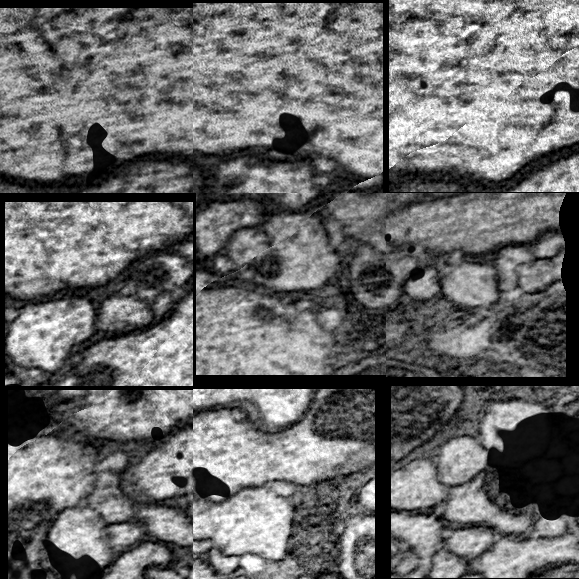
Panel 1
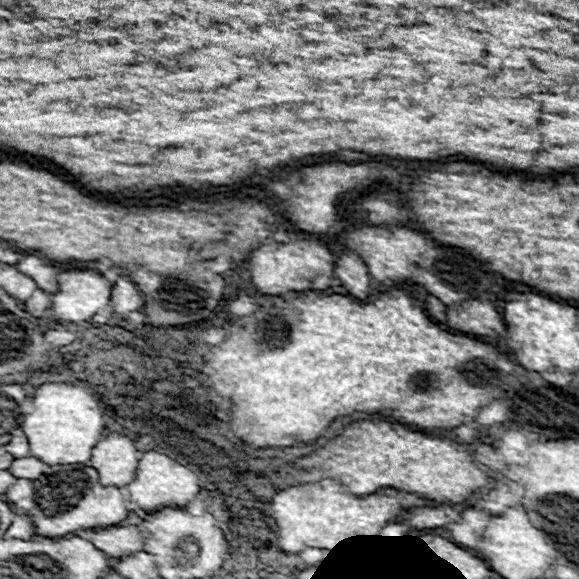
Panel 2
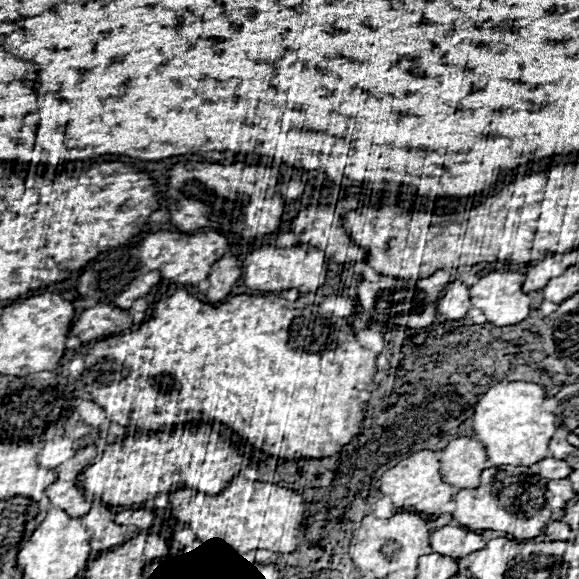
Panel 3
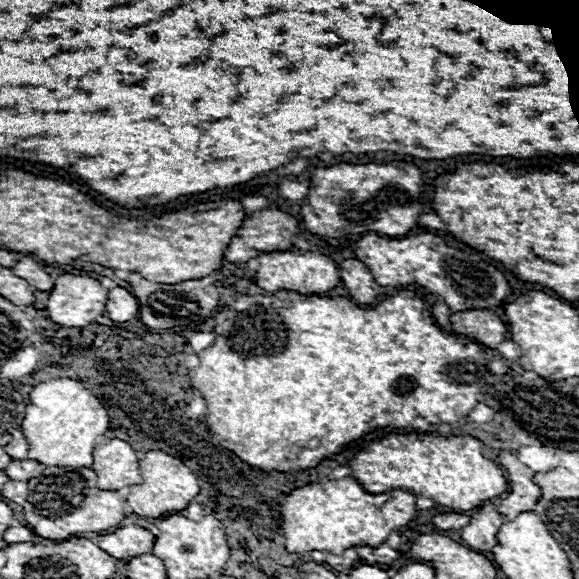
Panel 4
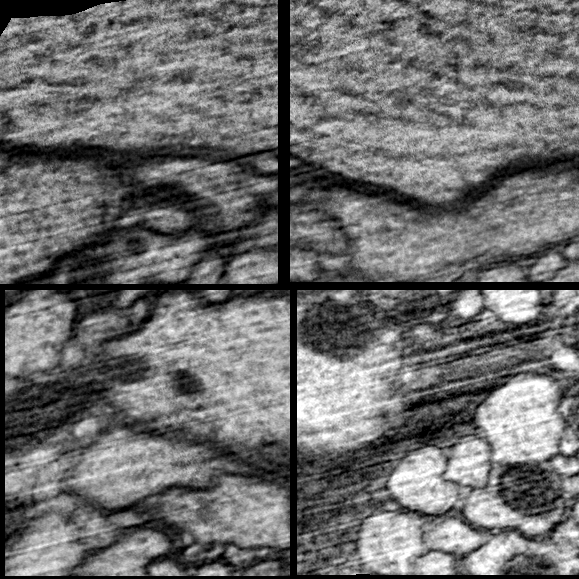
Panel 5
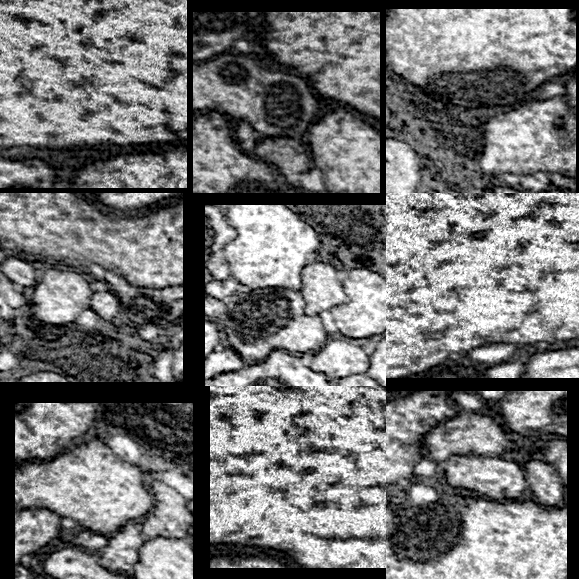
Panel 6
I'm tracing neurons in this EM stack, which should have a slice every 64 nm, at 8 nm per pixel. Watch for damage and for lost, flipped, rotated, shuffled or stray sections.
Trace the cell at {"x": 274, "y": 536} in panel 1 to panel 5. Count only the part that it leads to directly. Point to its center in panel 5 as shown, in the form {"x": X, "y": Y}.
{"x": 233, "y": 509}

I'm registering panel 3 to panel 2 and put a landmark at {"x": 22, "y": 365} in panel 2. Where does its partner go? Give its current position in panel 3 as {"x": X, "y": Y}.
{"x": 556, "y": 365}

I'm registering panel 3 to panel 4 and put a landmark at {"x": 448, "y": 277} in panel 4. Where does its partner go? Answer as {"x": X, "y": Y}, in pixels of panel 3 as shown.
{"x": 130, "y": 277}

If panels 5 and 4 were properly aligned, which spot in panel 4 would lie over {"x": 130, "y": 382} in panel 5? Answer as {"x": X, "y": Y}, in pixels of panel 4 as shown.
{"x": 452, "y": 386}

